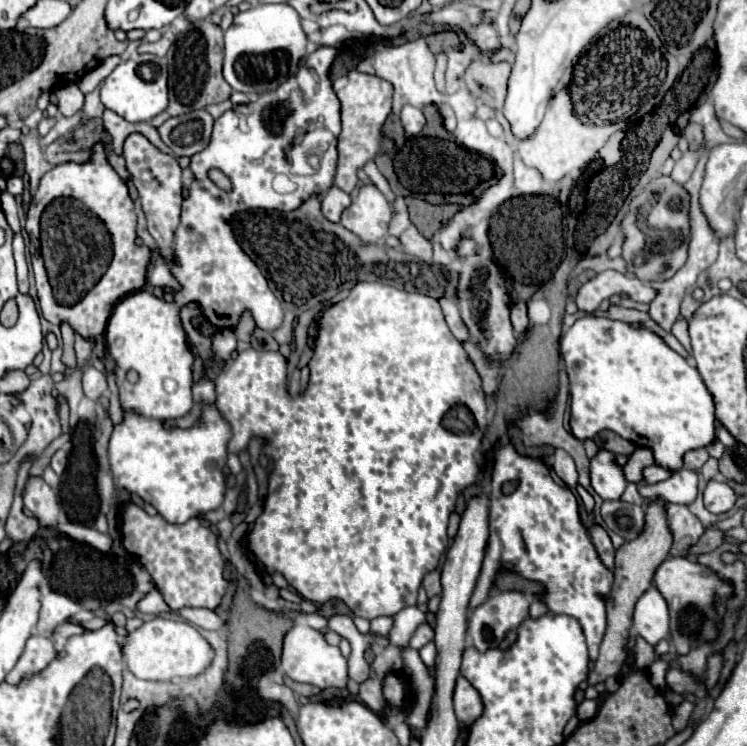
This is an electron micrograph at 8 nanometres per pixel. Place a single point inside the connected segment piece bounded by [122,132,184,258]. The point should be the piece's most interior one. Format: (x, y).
(157, 176)

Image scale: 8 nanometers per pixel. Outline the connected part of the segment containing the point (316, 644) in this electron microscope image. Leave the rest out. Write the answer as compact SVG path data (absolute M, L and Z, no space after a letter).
M294 624L288 630L288 634L284 636L282 668L292 680L314 684L318 688L346 688L346 684L348 684L346 658L340 654L338 646L330 646L324 640L322 632L318 632L310 626L304 626L304 624Z

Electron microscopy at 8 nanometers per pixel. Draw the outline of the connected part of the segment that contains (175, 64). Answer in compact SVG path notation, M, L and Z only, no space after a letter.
M196 20L188 26L188 32L180 36L172 48L168 50L168 86L170 86L170 104L168 108L152 118L152 126L158 128L172 116L180 116L190 110L206 108L208 104L224 102L230 98L232 88L222 76L222 56L224 56L224 42L222 42L222 28L212 20Z

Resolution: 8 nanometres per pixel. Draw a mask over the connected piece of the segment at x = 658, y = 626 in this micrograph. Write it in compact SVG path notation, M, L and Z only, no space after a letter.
M650 586L636 602L630 634L642 636L656 646L662 638L668 638L668 606L656 586Z

